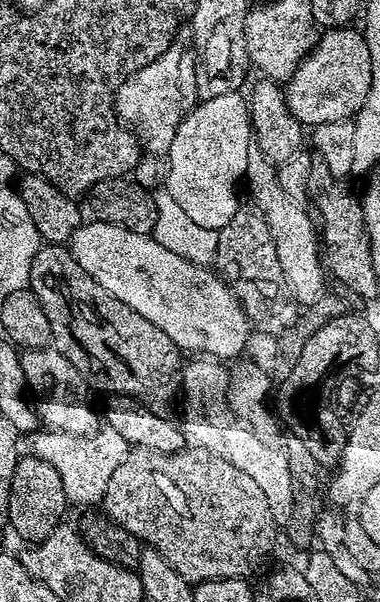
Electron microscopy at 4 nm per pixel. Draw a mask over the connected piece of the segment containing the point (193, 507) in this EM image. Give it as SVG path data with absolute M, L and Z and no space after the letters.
M135 447L112 474L100 508L108 519L124 526L145 547L155 548L164 562L192 586L209 580L250 578L274 548L276 525L260 486L243 470L204 449L185 447L176 454L156 454L147 448Z

